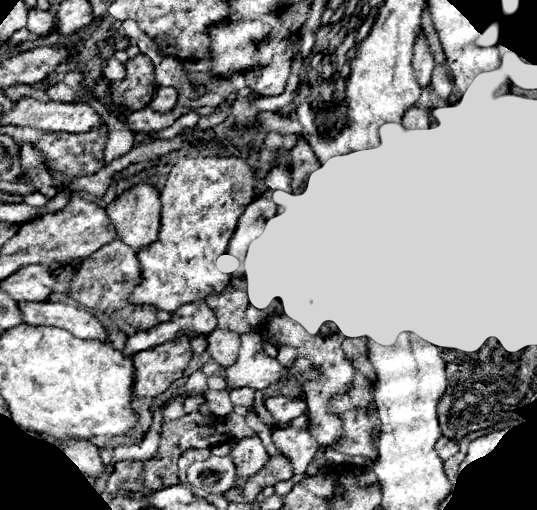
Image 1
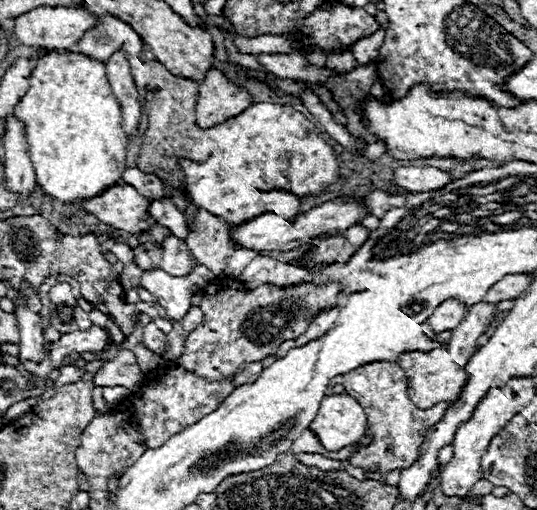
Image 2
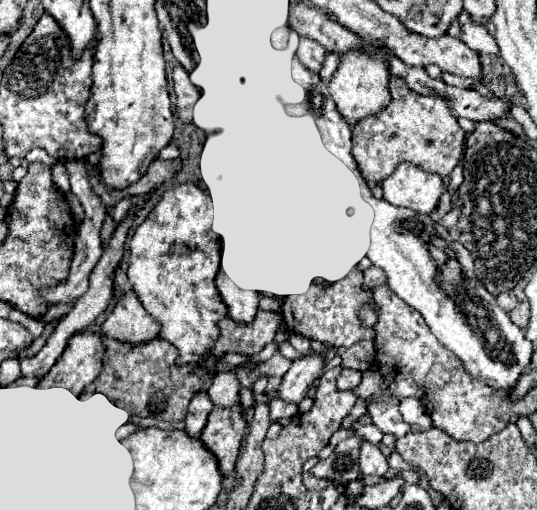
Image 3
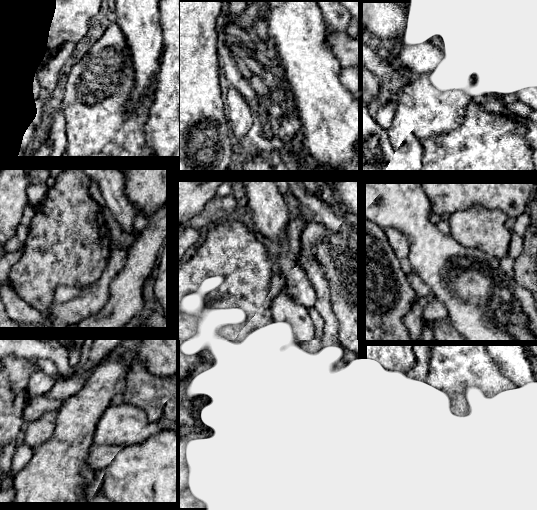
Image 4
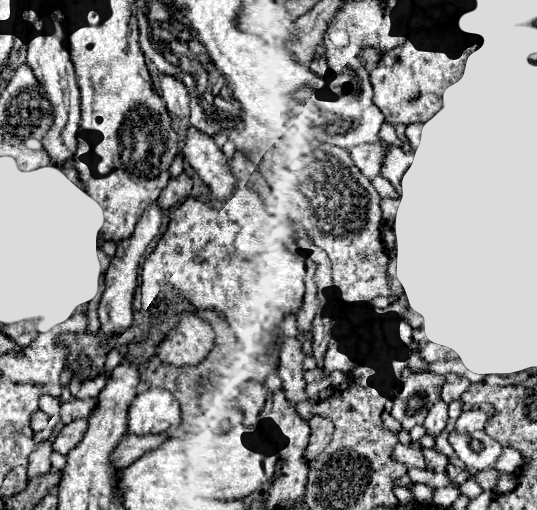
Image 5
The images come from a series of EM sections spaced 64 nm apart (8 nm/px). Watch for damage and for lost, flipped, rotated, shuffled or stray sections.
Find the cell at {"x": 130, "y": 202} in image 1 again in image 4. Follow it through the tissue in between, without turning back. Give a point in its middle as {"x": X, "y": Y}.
{"x": 166, "y": 352}

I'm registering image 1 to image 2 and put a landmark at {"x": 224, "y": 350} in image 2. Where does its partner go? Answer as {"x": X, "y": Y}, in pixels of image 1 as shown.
{"x": 322, "y": 354}

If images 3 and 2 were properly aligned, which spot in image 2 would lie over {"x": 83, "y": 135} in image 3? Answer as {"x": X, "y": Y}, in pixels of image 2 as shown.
{"x": 400, "y": 74}

